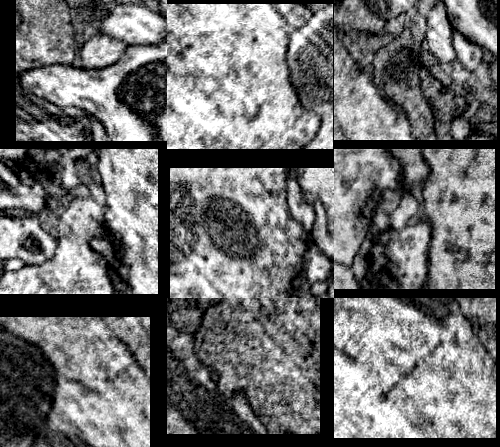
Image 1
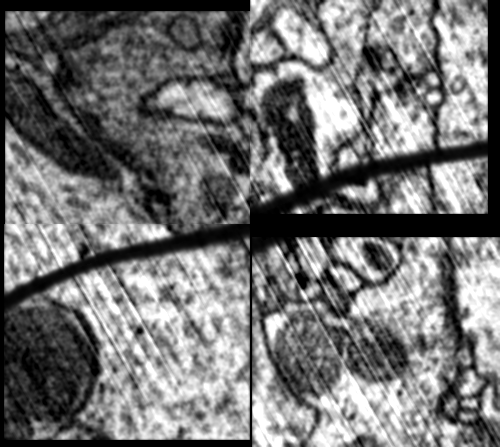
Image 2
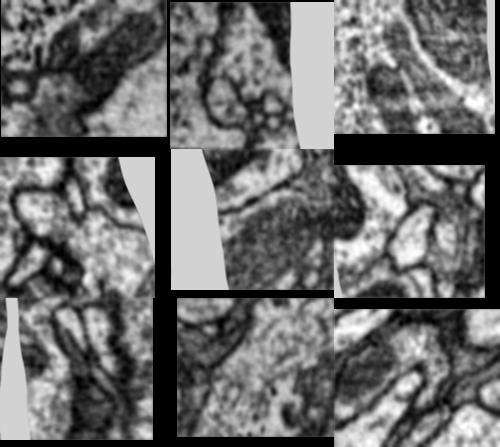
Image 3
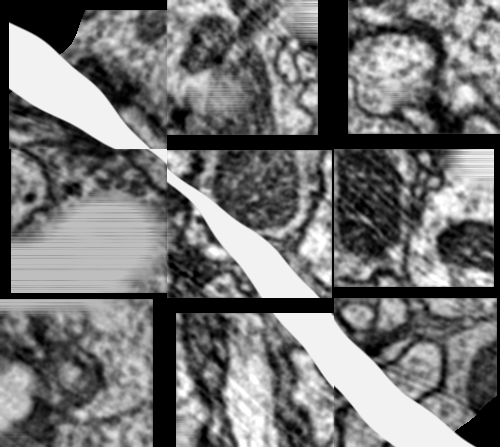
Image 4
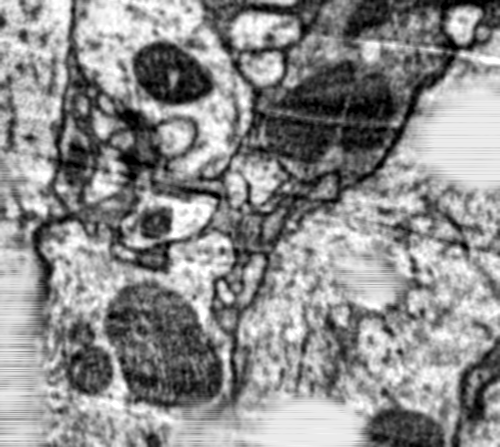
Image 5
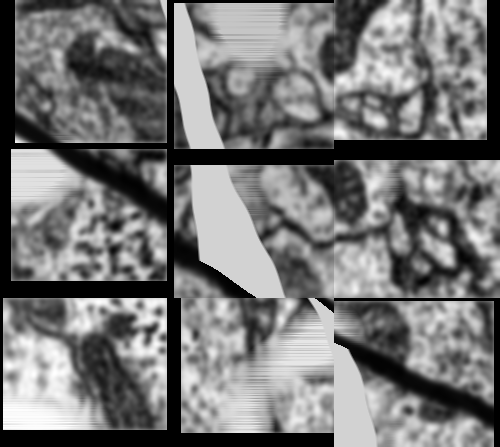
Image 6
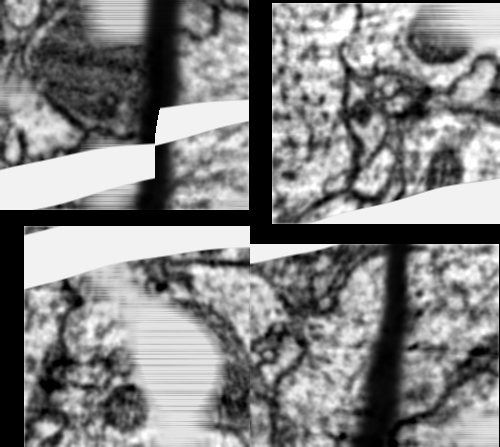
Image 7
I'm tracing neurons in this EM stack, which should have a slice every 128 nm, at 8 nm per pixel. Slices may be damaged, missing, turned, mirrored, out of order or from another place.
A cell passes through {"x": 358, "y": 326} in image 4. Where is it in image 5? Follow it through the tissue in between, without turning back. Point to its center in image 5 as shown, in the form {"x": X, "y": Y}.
{"x": 265, "y": 69}

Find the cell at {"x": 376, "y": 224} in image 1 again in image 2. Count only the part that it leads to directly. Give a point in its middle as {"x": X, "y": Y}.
{"x": 402, "y": 21}

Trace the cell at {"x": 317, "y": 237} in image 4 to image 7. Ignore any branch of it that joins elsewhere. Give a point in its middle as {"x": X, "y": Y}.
{"x": 450, "y": 155}

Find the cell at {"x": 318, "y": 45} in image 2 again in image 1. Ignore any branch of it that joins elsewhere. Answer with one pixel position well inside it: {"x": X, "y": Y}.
{"x": 134, "y": 26}

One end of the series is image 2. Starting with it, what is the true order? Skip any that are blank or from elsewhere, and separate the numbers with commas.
2, 1, 5, 7, 6, 3, 4

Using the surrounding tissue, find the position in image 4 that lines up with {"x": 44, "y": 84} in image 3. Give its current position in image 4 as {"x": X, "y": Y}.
{"x": 58, "y": 198}

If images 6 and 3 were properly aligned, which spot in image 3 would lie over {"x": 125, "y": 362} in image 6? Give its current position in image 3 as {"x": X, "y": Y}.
{"x": 65, "y": 96}

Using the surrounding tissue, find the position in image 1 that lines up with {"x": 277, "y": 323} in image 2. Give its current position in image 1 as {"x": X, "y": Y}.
{"x": 303, "y": 33}

